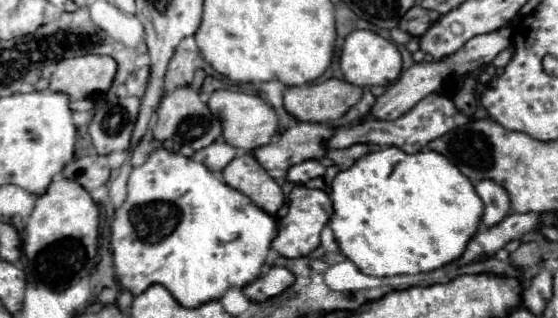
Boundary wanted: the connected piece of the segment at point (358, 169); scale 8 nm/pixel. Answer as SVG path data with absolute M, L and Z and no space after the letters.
M383 147L357 159L349 169L339 171L333 179L331 201L333 217L329 219L329 225L341 253L365 275L373 277L431 273L459 259L471 237L477 233L483 215L483 201L475 193L473 183L463 177L447 157L429 149L409 155L397 147Z

